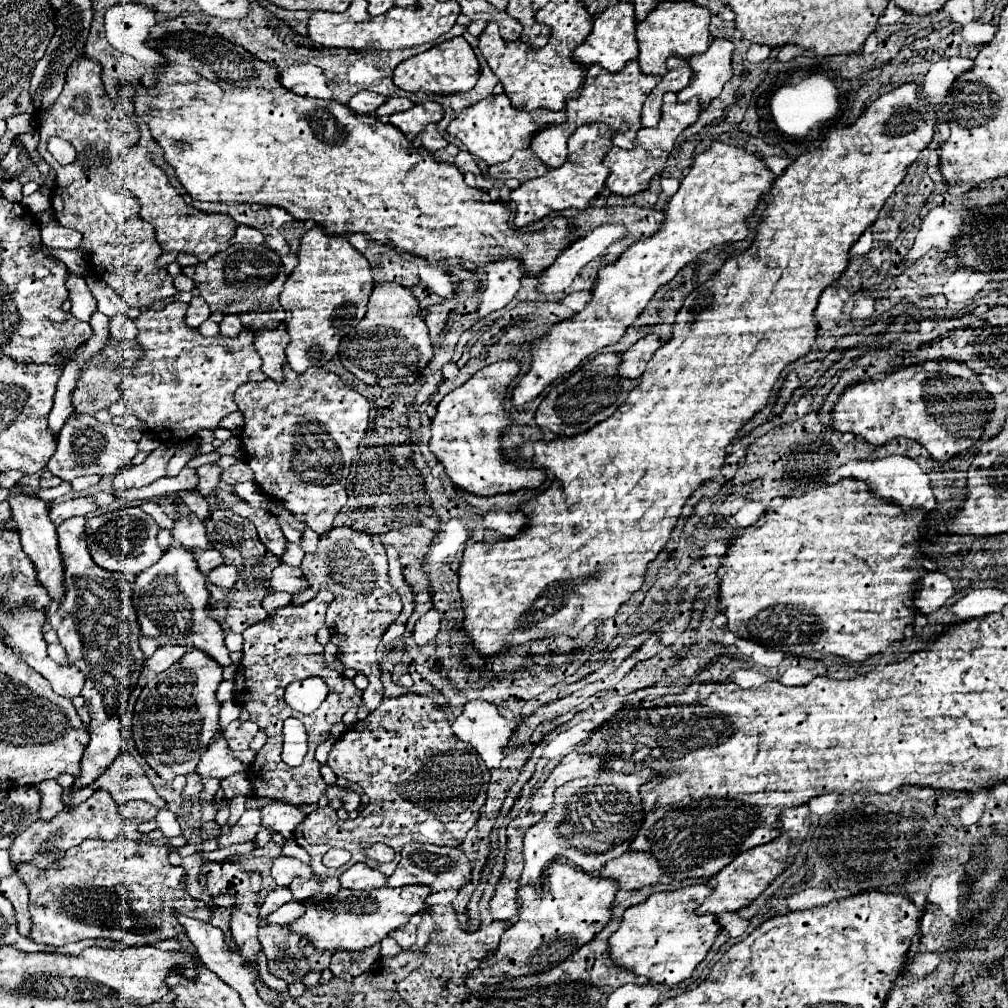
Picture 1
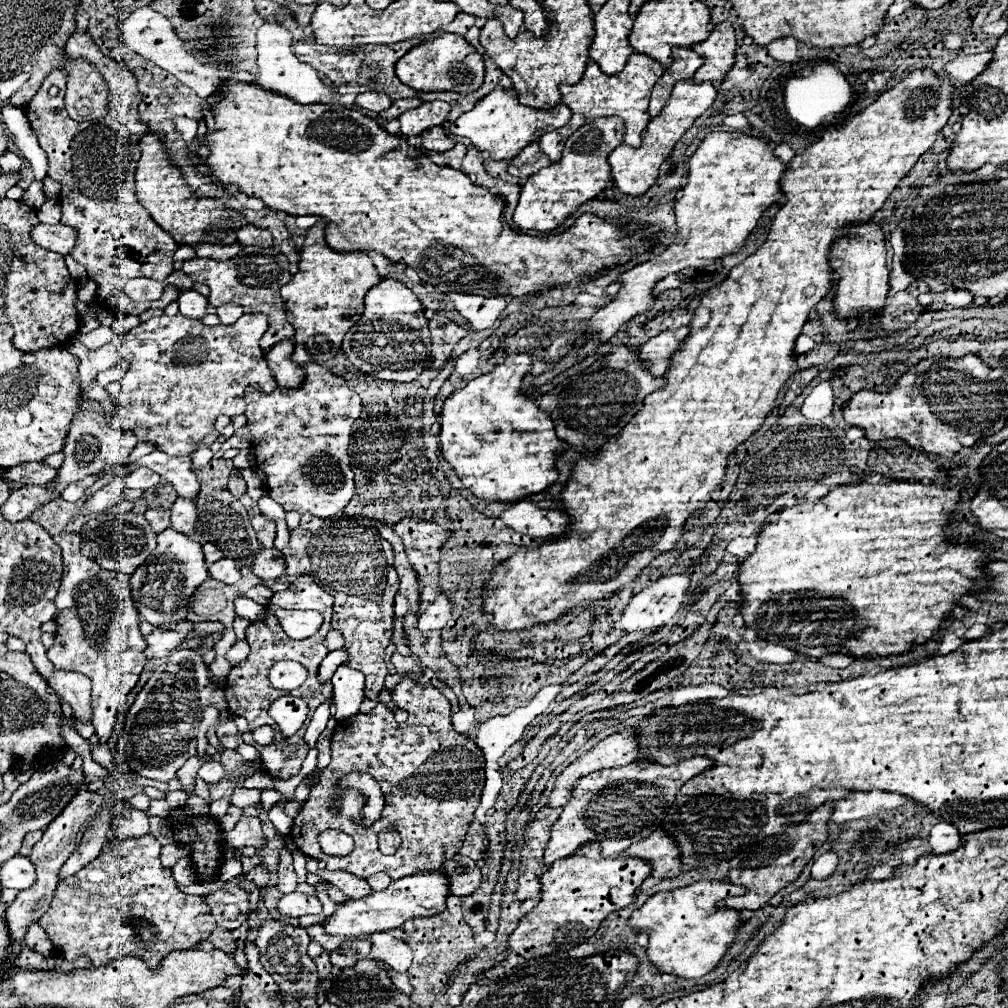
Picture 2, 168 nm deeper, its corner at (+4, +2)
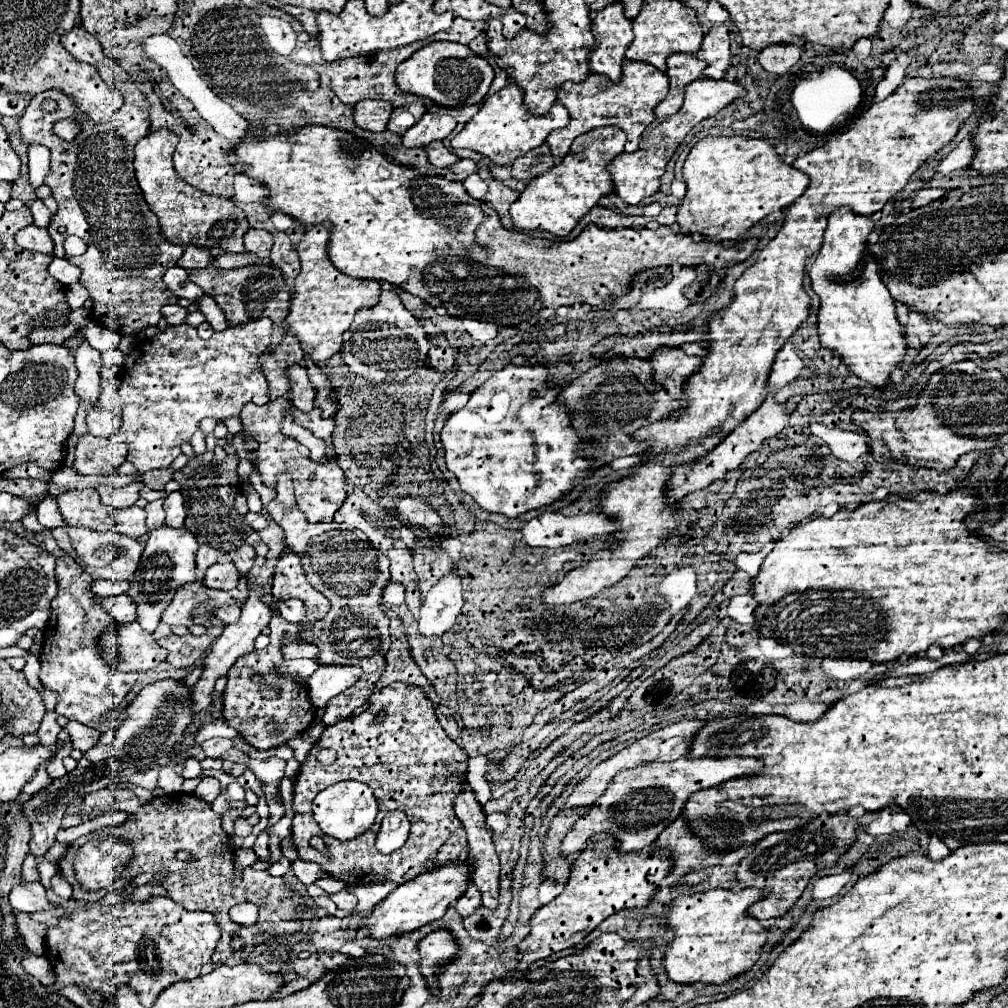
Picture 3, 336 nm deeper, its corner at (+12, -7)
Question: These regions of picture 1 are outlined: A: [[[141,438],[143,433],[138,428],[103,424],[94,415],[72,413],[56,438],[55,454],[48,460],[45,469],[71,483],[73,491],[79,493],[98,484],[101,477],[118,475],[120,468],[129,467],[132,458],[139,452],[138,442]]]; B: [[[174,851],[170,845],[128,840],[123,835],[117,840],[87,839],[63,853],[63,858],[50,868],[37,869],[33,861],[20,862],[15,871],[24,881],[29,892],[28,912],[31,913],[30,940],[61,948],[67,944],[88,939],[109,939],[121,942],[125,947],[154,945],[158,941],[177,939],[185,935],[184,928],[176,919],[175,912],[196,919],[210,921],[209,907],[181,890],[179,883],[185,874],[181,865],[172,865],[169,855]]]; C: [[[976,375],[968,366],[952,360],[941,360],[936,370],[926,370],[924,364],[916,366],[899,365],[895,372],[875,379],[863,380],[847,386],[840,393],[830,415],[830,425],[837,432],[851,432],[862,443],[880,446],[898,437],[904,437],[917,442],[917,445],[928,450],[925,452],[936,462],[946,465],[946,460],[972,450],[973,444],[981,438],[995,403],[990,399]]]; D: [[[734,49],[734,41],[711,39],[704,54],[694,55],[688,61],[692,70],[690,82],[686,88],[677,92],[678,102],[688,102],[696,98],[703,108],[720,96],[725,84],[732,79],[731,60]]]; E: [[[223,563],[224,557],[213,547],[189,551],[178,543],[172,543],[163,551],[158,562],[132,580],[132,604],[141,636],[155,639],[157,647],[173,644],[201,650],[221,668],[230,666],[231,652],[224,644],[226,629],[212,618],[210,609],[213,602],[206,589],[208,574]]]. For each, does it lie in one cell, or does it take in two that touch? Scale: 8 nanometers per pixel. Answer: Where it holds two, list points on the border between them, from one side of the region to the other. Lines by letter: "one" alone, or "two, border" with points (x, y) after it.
A: two, border (100, 477), (96, 474), (78, 476), (71, 483)
B: one
C: one
D: one
E: two, border (191, 551), (190, 553), (194, 558), (197, 568), (206, 577)

